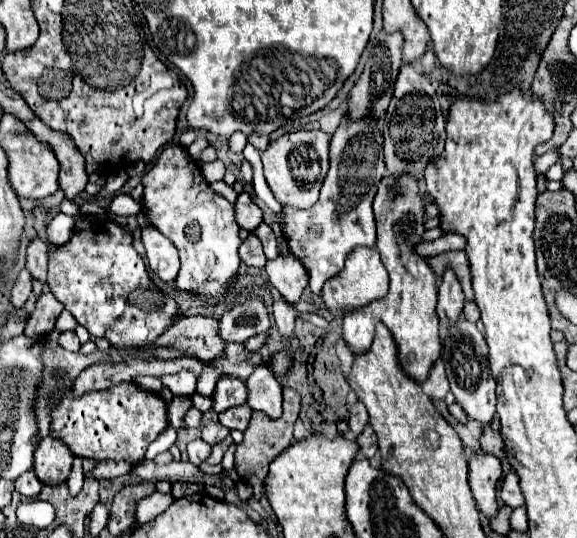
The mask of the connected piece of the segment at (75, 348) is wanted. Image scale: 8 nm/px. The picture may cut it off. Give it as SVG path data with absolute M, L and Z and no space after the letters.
M61 332L59 344L61 344L65 350L71 350L71 352L79 352L79 348L81 348L81 342L79 342L79 338L77 338L75 332Z

